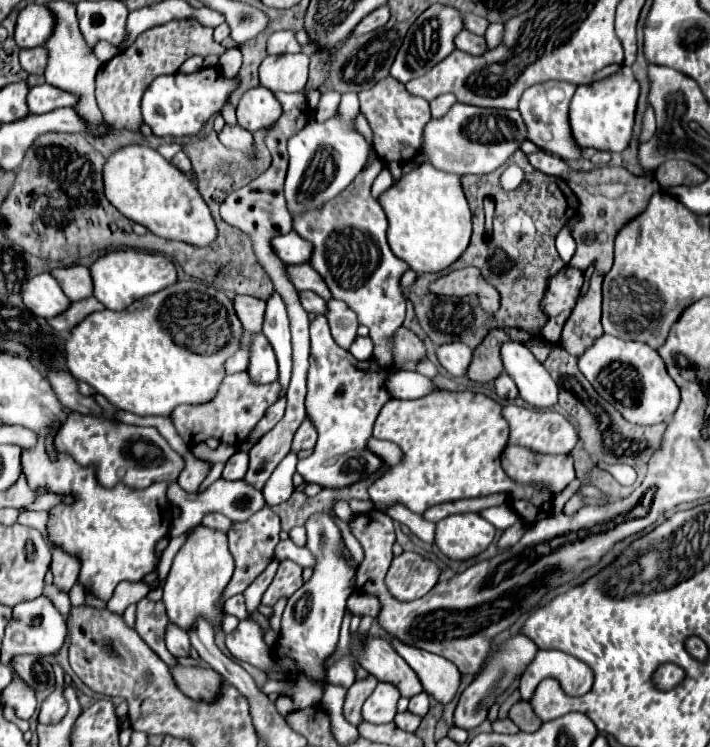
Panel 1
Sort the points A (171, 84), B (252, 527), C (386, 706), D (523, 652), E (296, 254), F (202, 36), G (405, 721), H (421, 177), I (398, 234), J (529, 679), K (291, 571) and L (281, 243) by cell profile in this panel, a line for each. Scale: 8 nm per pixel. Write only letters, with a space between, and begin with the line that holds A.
A
B
C
D
E L
F
G
H I
J
K

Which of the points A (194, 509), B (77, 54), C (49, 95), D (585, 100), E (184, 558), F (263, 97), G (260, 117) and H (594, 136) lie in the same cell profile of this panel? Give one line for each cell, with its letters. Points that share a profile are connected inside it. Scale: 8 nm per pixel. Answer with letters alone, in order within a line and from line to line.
A
B
C
D H
E
F G

